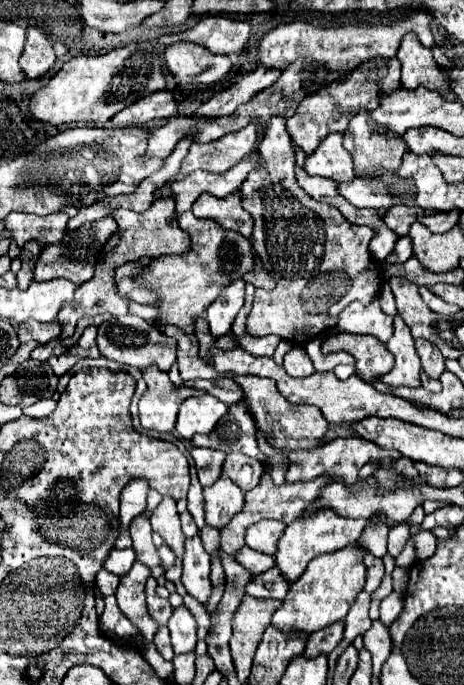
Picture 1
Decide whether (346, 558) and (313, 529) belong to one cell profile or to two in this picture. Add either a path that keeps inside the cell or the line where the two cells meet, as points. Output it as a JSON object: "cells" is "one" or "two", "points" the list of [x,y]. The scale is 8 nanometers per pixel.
{"cells":"two","points":[[290,582],[295,582],[299,579],[313,559],[340,551],[346,548],[347,545],[358,542]]}

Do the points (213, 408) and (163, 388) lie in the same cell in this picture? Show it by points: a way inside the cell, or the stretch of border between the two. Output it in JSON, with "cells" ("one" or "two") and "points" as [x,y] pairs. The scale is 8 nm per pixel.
{"cells":"two","points":[[175,433],[178,412],[180,406],[183,404],[183,401],[192,396],[200,396],[200,394],[205,394],[206,392]]}

